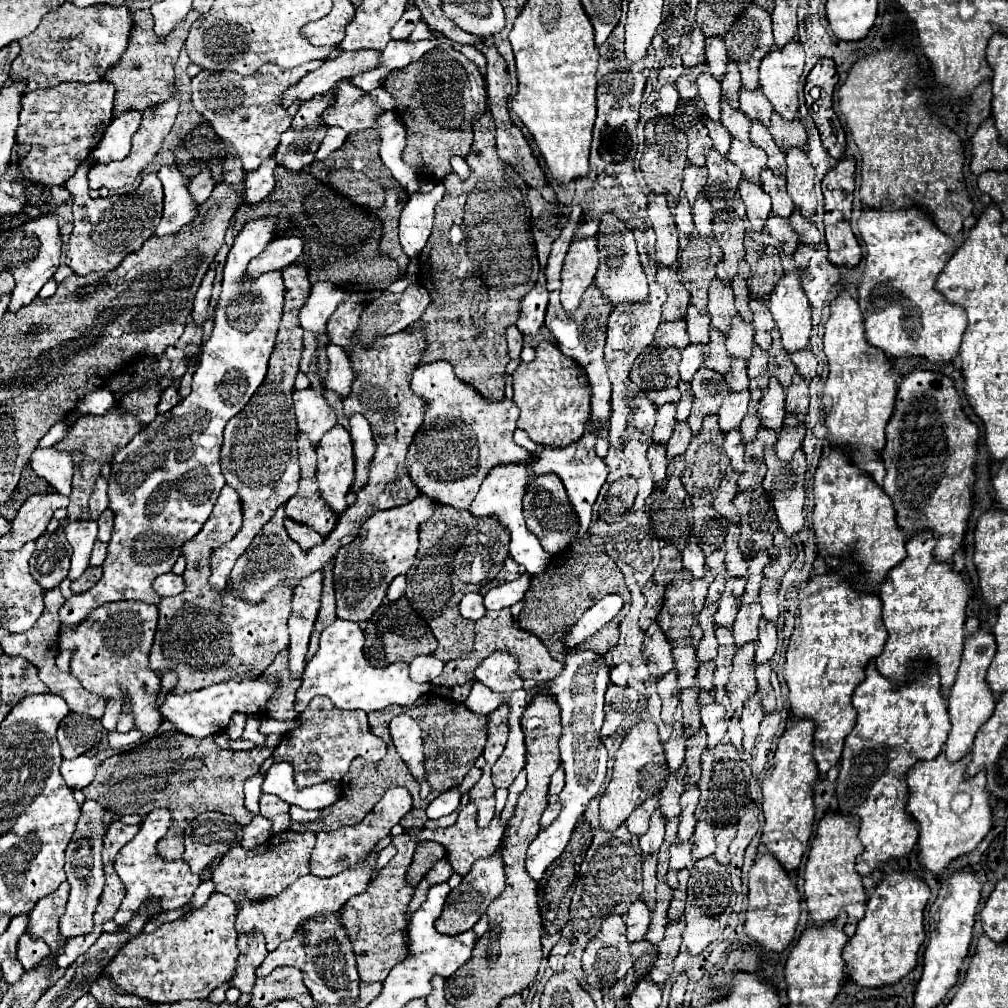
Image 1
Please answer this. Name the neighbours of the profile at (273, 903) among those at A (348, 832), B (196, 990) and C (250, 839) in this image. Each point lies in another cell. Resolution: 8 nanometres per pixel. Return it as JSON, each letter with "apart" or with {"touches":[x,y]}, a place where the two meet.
{"A":{"touches":[343,871]},"B":{"touches":[234,920]},"C":"apart"}

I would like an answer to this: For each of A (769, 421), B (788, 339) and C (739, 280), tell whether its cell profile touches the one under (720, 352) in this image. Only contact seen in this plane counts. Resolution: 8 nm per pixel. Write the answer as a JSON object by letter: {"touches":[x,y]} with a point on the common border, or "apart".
{"A":"apart","B":"apart","C":"apart"}

